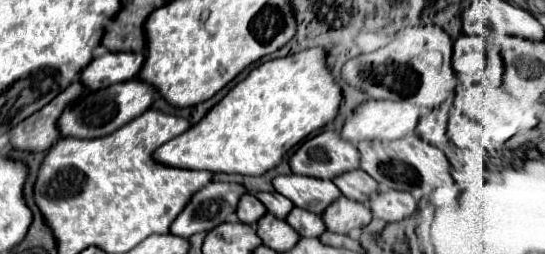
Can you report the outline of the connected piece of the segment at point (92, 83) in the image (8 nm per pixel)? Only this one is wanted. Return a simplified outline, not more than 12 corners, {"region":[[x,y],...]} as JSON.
{"region":[[105,53],[81,71],[89,91],[135,79],[141,53]]}

